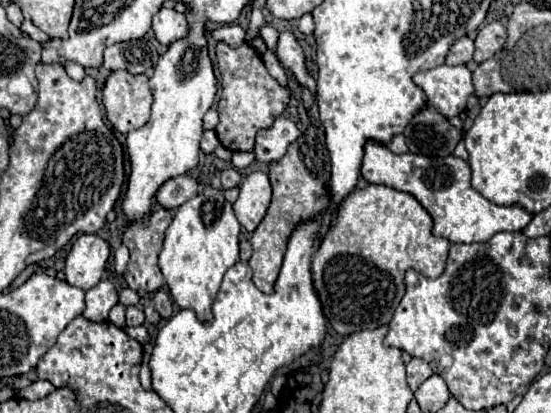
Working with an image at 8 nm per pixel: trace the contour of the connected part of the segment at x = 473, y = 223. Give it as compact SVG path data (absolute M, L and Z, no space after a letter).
M366 141L360 175L368 183L382 183L396 187L398 191L414 195L414 199L430 213L436 237L446 237L452 243L476 243L488 241L500 231L522 231L532 219L522 207L500 207L490 203L470 185L470 165L454 155L448 157L424 157L416 153L392 153L378 141Z

